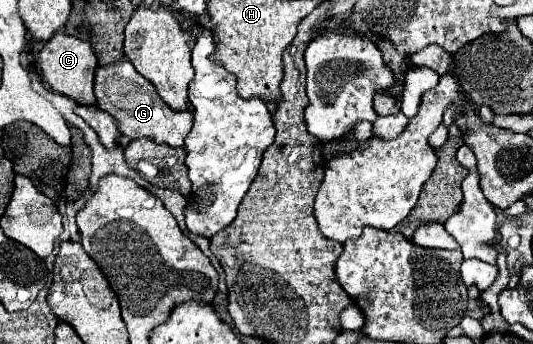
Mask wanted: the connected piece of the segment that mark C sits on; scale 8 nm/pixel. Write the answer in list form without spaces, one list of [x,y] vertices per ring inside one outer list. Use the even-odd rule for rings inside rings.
[[[58,31],[40,51],[38,65],[42,69],[44,81],[58,93],[68,95],[80,105],[96,105],[96,95],[94,95],[94,73],[98,67],[98,59],[94,55],[94,49],[90,43],[80,41],[72,35],[66,35],[64,31]]]

